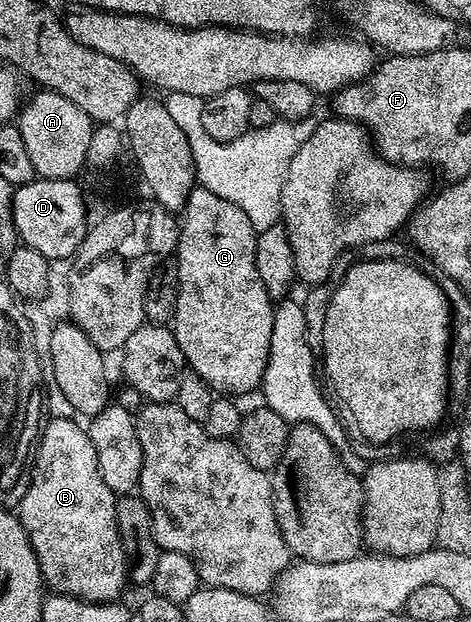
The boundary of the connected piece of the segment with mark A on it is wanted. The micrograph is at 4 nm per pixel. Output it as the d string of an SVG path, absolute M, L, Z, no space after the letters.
M46 88L38 91L17 115L17 125L25 140L25 152L29 152L29 160L33 160L33 168L39 178L76 177L79 169L87 166L87 153L93 123L73 100L65 100L65 96L56 94Z

